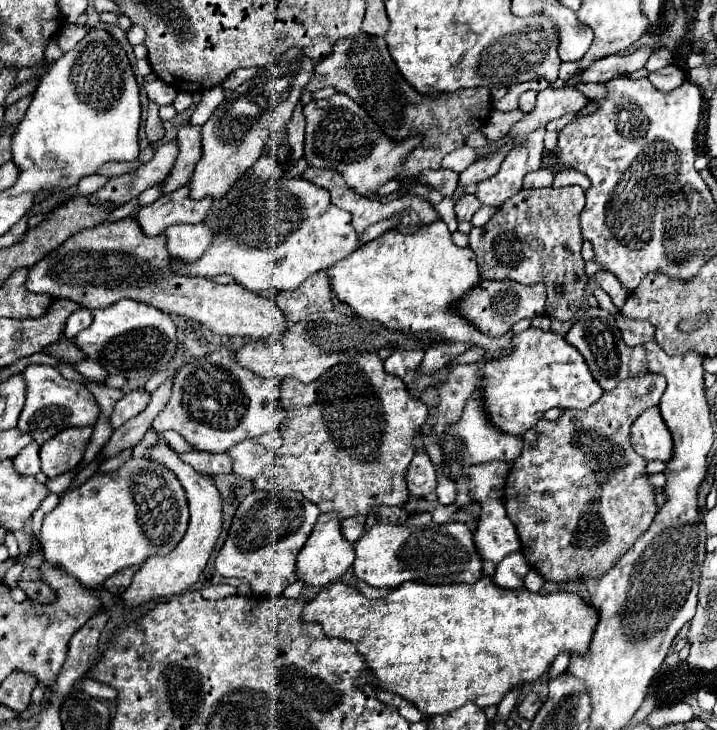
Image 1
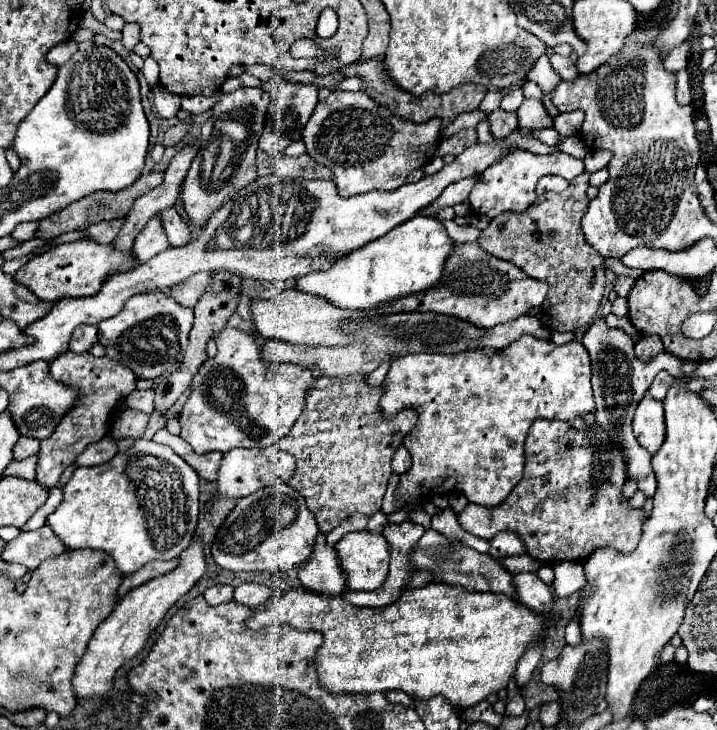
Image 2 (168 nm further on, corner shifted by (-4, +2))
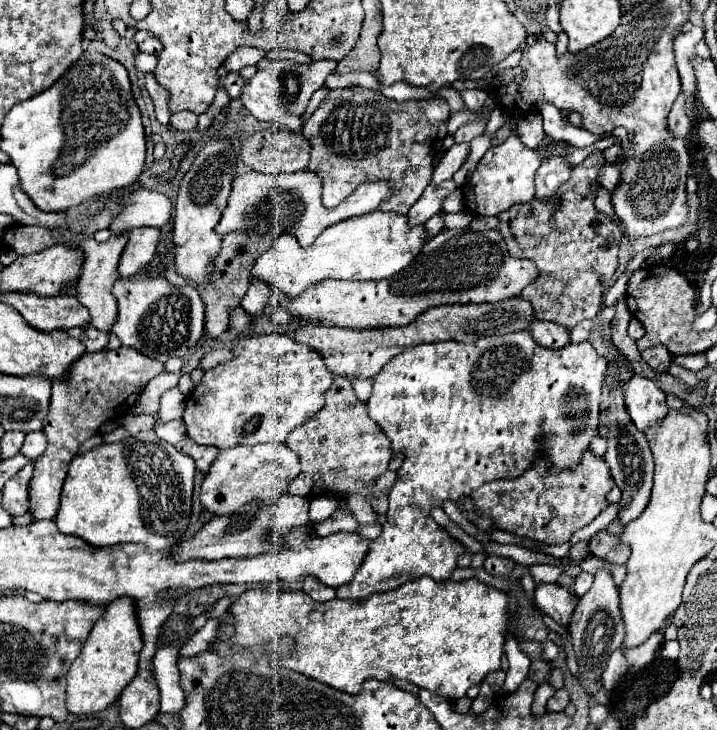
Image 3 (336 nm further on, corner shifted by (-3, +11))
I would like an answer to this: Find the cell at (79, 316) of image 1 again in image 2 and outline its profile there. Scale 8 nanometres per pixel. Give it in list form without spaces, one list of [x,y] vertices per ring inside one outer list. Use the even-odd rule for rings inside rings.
[[[84,325],[80,329],[76,329],[72,333],[72,339],[70,339],[70,345],[68,349],[74,351],[74,353],[86,353],[92,349],[92,345],[98,343],[98,327],[92,327],[92,325]]]

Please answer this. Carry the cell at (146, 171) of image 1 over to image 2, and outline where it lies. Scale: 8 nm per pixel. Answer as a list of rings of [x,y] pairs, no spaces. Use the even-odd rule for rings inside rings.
[[[148,173],[148,175],[142,175],[134,185],[130,185],[128,189],[122,189],[120,193],[92,193],[92,197],[86,197],[84,201],[76,201],[76,205],[68,205],[68,209],[62,209],[60,213],[54,213],[52,217],[40,221],[38,225],[38,231],[36,231],[36,239],[42,239],[42,241],[50,241],[58,235],[62,235],[64,231],[74,231],[74,229],[80,229],[80,227],[90,227],[94,223],[100,223],[100,221],[110,221],[110,219],[120,219],[124,217],[130,207],[134,205],[134,201],[152,191],[154,187],[158,187],[162,183],[162,173]]]

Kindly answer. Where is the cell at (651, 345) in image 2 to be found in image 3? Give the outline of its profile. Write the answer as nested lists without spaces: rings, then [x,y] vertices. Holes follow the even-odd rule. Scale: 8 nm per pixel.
[[[655,344],[655,348],[645,348],[641,352],[641,358],[657,372],[665,372],[671,362],[671,354],[667,352],[667,348],[663,348],[663,344]]]

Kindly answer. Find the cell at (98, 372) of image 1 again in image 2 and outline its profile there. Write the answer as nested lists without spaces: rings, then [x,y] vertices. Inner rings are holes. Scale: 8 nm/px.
[[[64,353],[58,355],[50,363],[50,377],[56,379],[62,385],[72,387],[78,391],[76,405],[60,419],[54,433],[40,443],[38,453],[38,469],[36,469],[36,483],[44,485],[44,489],[54,489],[60,481],[62,471],[76,461],[76,457],[90,445],[100,441],[108,431],[114,415],[114,407],[120,399],[128,397],[136,389],[138,377],[132,373],[132,369],[120,365],[116,359],[110,357],[94,357],[92,353]]]

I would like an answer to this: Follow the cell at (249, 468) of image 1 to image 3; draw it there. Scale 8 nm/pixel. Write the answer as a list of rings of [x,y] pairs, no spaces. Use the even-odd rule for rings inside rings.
[[[283,442],[227,448],[219,452],[215,462],[211,464],[209,474],[205,476],[201,484],[201,504],[217,516],[233,514],[235,510],[239,510],[245,502],[251,502],[253,498],[261,498],[265,504],[271,504],[281,494],[287,492],[289,482],[299,472],[301,472],[299,456]]]

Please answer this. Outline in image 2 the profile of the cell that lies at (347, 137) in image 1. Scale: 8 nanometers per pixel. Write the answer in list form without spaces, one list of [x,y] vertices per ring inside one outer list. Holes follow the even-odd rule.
[[[334,91],[328,99],[316,105],[310,121],[302,131],[302,141],[306,145],[308,155],[316,163],[322,163],[332,169],[332,183],[338,187],[338,195],[352,197],[358,193],[366,193],[368,189],[394,189],[404,185],[410,171],[424,167],[434,157],[436,147],[440,143],[440,129],[442,121],[438,117],[424,123],[412,123],[392,115],[390,109],[380,107],[372,97],[362,91]]]

